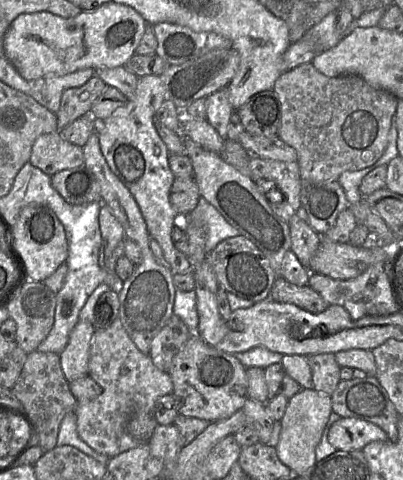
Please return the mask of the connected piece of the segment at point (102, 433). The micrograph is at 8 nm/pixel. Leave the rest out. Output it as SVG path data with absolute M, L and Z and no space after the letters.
M118 317L109 327L95 330L90 345L88 375L101 387L101 393L89 401L77 401L73 411L77 419L77 432L87 445L108 458L141 443L126 429L133 412L153 413L158 398L173 394L169 374L158 369L150 355L136 347Z

